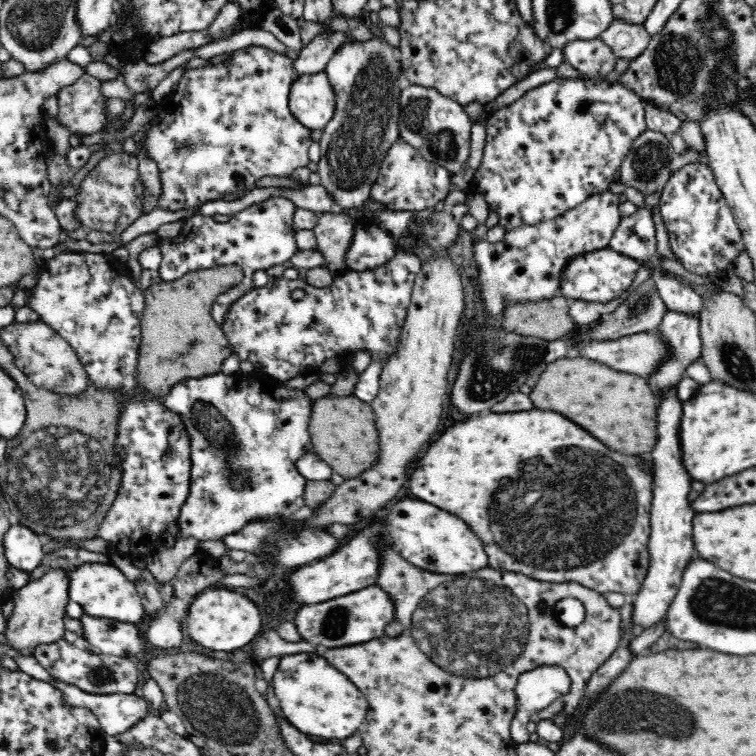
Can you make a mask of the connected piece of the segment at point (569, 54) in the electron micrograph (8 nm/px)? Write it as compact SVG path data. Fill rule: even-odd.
M600 38L568 42L563 48L563 55L564 62L583 74L583 78L596 82L617 80L616 76L611 74L616 56Z

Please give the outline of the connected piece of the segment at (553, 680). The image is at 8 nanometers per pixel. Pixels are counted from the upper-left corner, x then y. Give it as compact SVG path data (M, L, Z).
M542 666L520 674L515 687L517 710L511 724L511 737L522 744L534 738L526 729L530 716L568 694L570 677L560 666Z

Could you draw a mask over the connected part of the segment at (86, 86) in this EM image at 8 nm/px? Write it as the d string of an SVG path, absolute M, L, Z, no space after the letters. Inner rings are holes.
M84 73L74 84L61 88L58 95L57 121L74 134L96 134L106 126L106 99L100 89L101 81Z

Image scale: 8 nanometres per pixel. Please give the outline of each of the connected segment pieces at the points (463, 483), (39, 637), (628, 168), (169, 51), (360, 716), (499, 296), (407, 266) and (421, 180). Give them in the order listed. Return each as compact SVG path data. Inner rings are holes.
M534 408L528 412L496 414L490 410L470 416L465 421L457 422L443 432L428 447L426 454L421 454L413 463L409 471L412 472L412 476L410 476L410 488L408 490L414 494L414 498L426 500L426 502L430 502L430 504L434 504L446 512L456 514L462 520L466 520L466 524L474 530L474 534L478 534L482 538L482 542L486 546L488 560L490 560L490 567L493 569L521 572L526 576L534 577L536 580L549 583L578 583L604 595L610 592L636 594L641 589L649 569L648 541L651 533L650 517L654 486L652 476L646 474L640 468L640 464L642 462L636 460L634 456L622 456L622 454L612 452L610 448L602 446L602 442L594 440L586 430L578 428L578 424L570 422L566 416L560 416L558 412Z
M55 564L35 581L16 589L12 615L6 621L7 627L2 634L6 635L9 645L6 648L14 650L23 656L32 656L34 648L40 644L53 644L64 638L66 606L68 606L68 586L70 586L70 568L59 568Z
M646 129L634 142L619 169L619 180L648 196L662 193L671 176L674 150L665 134Z
M207 29L190 32L179 32L172 36L160 37L146 46L142 60L148 64L158 64L176 56L182 50L198 48L214 42Z
M302 652L281 656L271 682L286 720L316 740L343 740L356 735L369 710L368 702L357 686L316 654Z
M609 191L590 196L590 199L578 204L577 208L544 223L510 230L496 244L475 239L473 252L478 265L478 279L482 283L480 294L489 314L501 321L506 301L510 301L513 305L564 295L567 299L606 304L610 300L619 298L632 285L641 265L636 259L609 246L611 236L622 219L620 203L619 195Z
M401 239L398 241L396 256L388 264L364 272L346 270L342 275L336 276L334 283L328 288L316 288L306 281L289 280L284 276L272 277L264 287L255 287L242 298L238 298L230 306L226 320L218 325L230 339L232 354L237 355L240 362L258 362L262 366L261 372L285 382L308 370L333 367L338 356L355 354L361 350L368 351L372 360L376 357L387 360L399 341L411 303L415 278L422 268L421 261L413 249L412 245L408 247L407 240ZM296 289L306 291L306 296L300 300L292 299L290 296Z
M398 138L386 158L384 158L380 175L370 192L370 199L388 205L389 210L407 216L410 211L423 211L433 208L451 192L451 173L446 168L426 161L410 144Z

